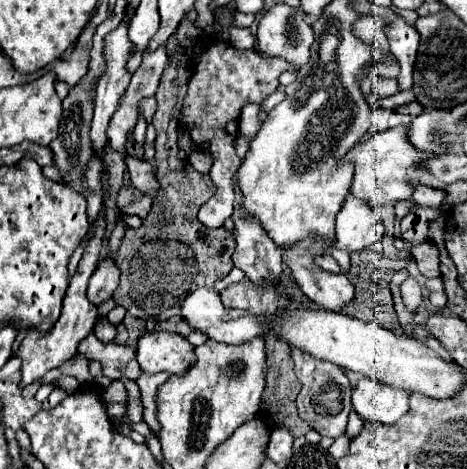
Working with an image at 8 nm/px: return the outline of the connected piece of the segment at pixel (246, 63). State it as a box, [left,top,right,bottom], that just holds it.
[178,35,292,227]

